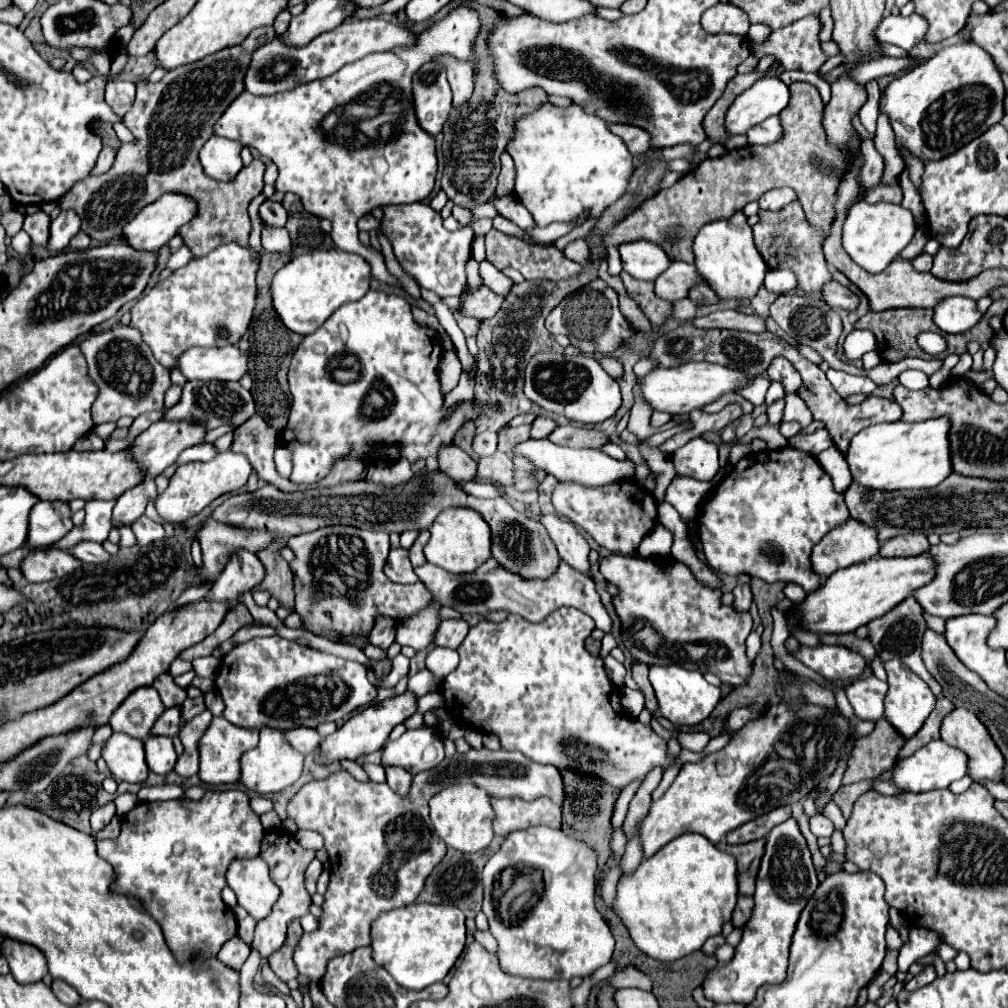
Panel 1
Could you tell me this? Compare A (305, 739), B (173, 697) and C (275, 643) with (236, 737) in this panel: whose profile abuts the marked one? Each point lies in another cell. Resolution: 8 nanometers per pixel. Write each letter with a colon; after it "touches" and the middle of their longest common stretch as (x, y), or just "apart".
A: apart
B: apart
C: touches (238, 725)

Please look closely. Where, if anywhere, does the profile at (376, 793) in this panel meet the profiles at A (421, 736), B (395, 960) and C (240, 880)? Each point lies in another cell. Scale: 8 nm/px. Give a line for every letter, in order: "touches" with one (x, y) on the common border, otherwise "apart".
A: touches (429, 768)
B: touches (384, 912)
C: apart

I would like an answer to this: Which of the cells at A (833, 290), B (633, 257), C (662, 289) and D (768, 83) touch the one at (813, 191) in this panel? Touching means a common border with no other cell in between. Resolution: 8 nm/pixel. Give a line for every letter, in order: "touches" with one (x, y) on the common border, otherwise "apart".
A: apart
B: touches (651, 242)
C: touches (684, 261)
D: touches (789, 100)

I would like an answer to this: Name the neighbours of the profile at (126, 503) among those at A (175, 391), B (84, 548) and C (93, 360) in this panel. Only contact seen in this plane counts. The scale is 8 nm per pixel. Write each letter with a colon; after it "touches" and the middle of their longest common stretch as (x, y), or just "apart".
A: apart
B: apart
C: apart

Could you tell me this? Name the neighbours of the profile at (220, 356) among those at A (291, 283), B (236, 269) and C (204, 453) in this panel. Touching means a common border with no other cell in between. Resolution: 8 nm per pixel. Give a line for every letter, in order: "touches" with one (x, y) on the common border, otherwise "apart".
A: apart
B: touches (204, 347)
C: apart

